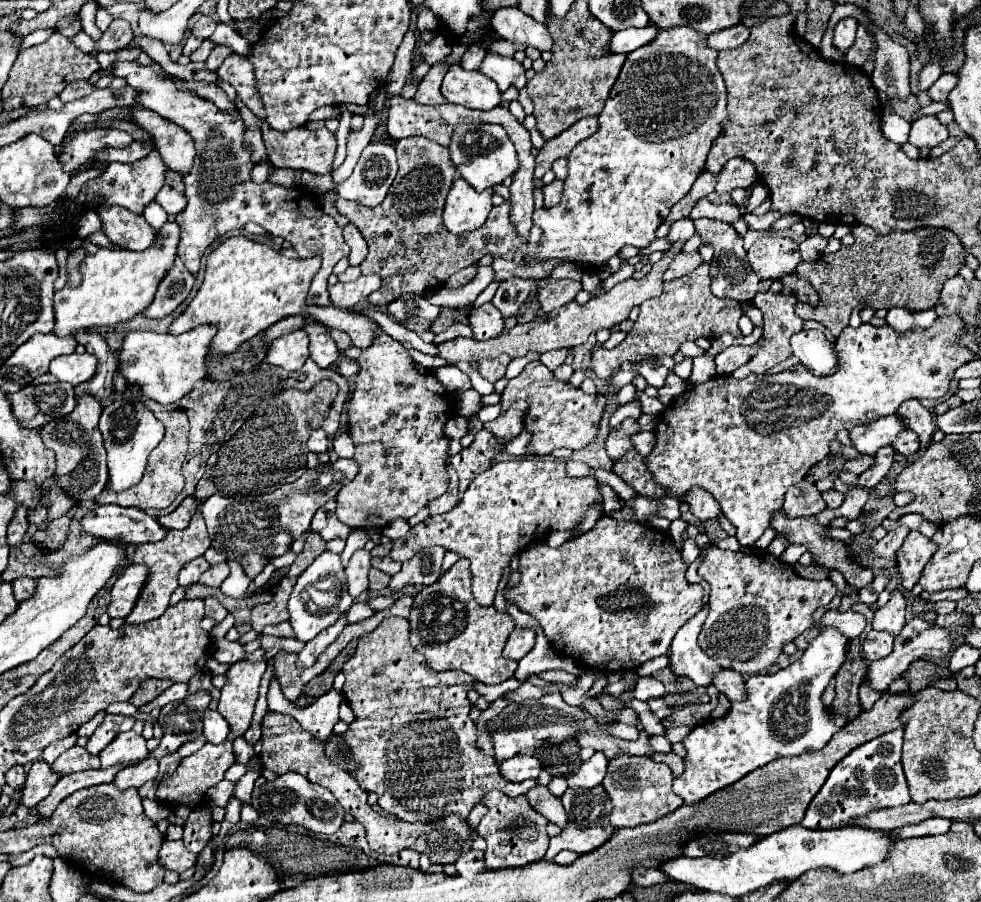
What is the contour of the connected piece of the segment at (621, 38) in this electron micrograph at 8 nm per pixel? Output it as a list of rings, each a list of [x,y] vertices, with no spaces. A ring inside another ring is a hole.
[[[648,25],[644,29],[622,29],[612,33],[608,41],[608,49],[610,53],[630,53],[632,49],[638,49],[640,45],[646,45],[648,41],[652,41],[656,33],[658,33],[658,27],[654,25]]]

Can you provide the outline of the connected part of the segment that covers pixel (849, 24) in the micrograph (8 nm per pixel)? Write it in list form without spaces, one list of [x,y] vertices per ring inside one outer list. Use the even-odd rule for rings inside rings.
[[[842,19],[842,21],[836,23],[836,27],[834,27],[834,45],[840,51],[846,51],[852,45],[852,41],[856,37],[856,27],[858,27],[858,23],[854,19]]]

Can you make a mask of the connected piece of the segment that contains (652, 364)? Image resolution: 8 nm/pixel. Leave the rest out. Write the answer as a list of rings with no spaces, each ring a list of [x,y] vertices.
[[[644,357],[644,359],[636,361],[636,363],[620,365],[620,371],[636,371],[652,387],[662,387],[664,385],[664,379],[668,375],[668,369],[664,365],[660,365],[656,357]]]

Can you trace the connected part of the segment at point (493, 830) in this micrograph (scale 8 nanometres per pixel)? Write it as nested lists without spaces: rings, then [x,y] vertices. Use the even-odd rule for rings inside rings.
[[[490,791],[480,799],[480,803],[488,807],[488,813],[482,817],[480,825],[476,827],[476,833],[486,841],[486,851],[484,851],[486,869],[518,867],[544,859],[550,841],[546,835],[548,821],[530,807],[526,795],[510,799],[500,791]]]

